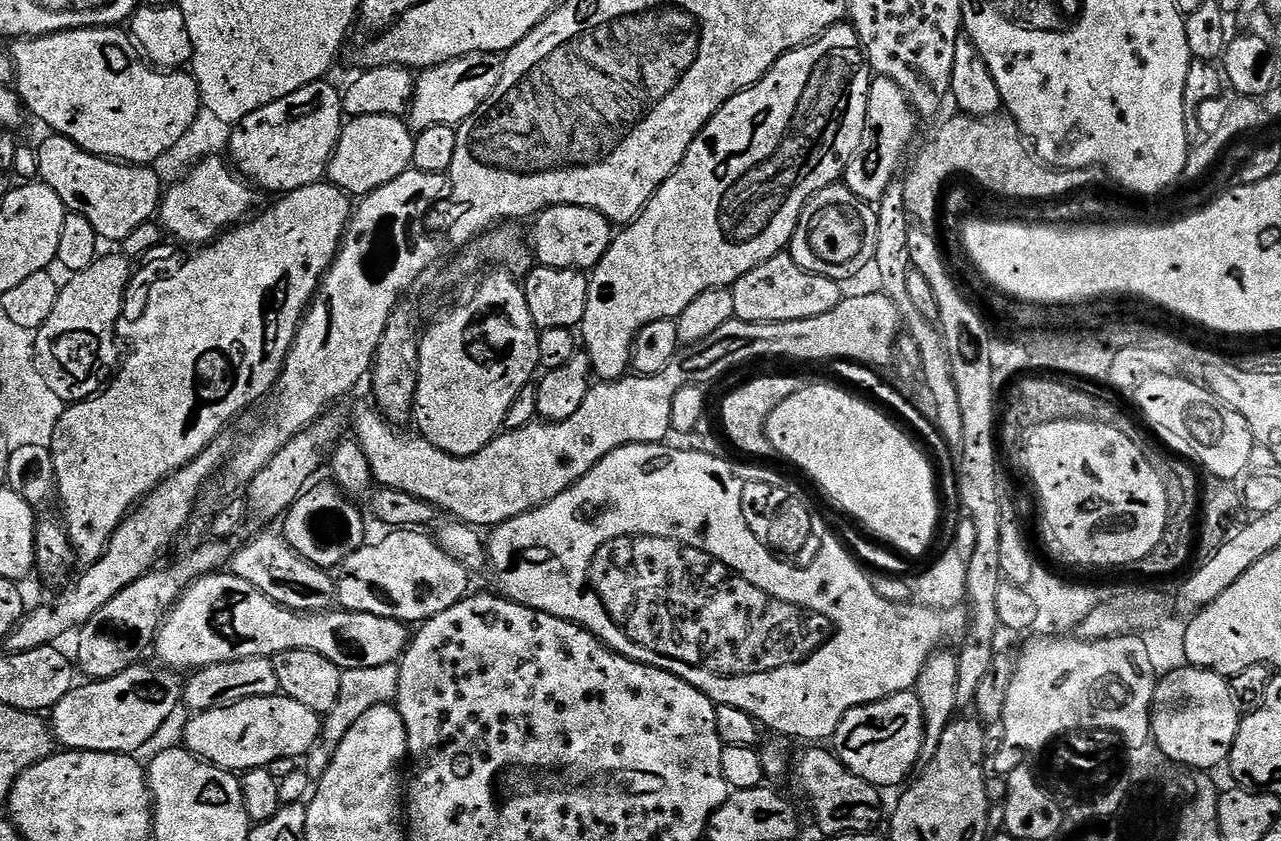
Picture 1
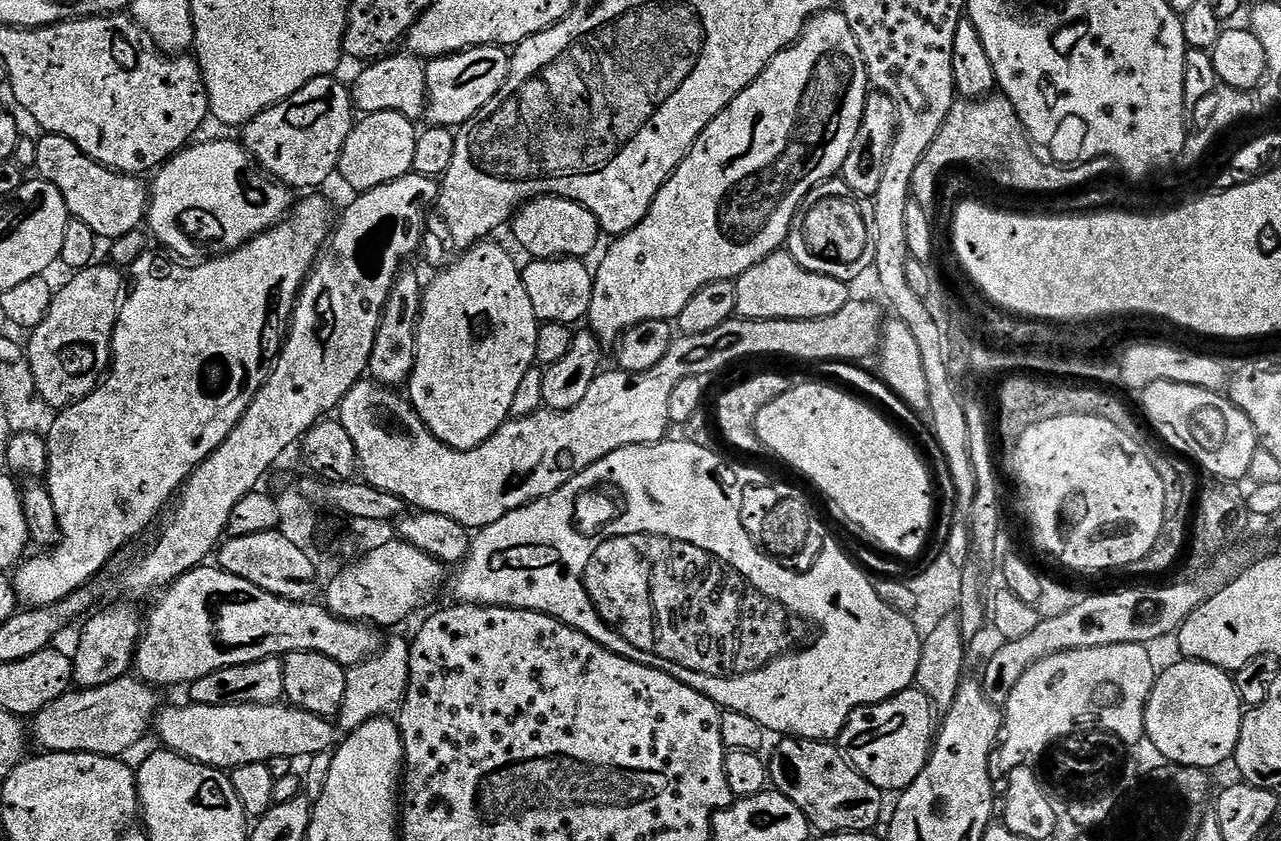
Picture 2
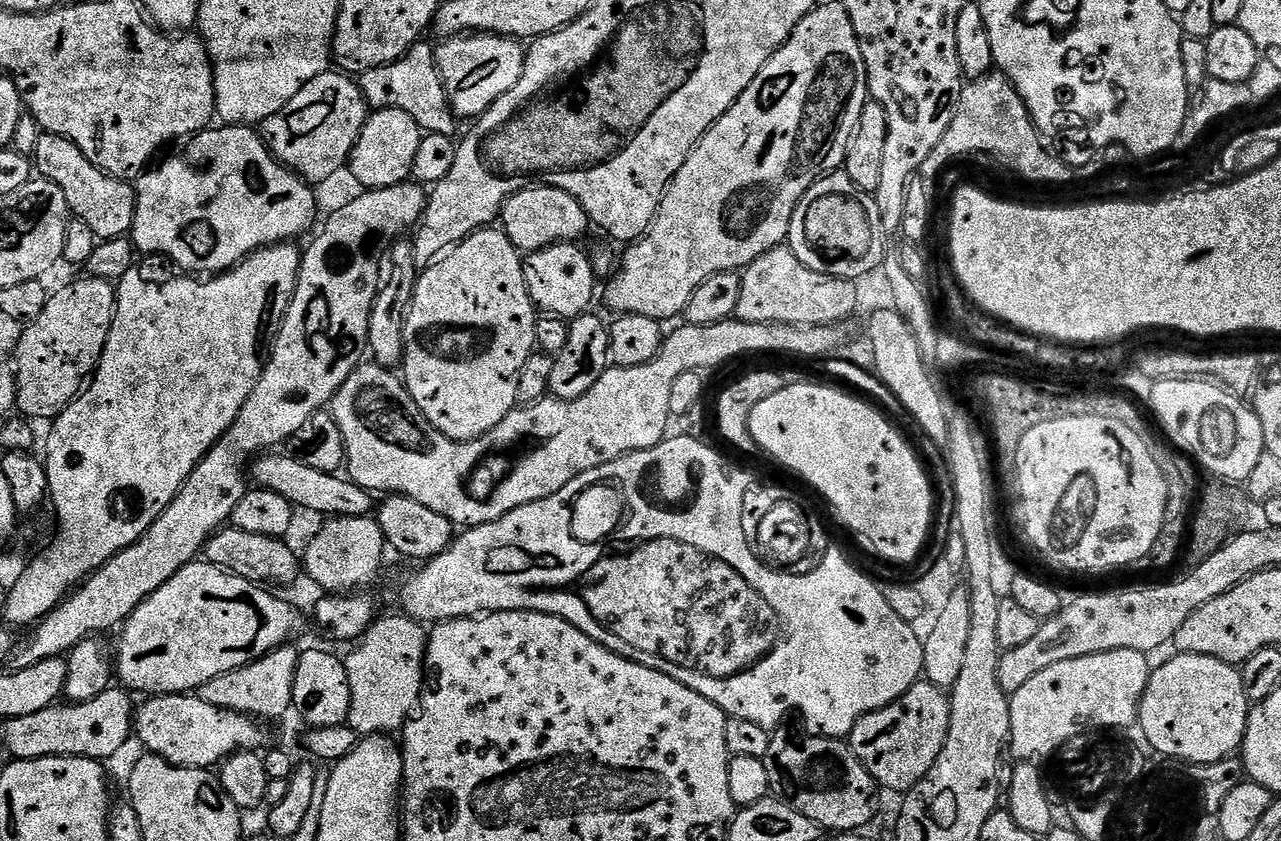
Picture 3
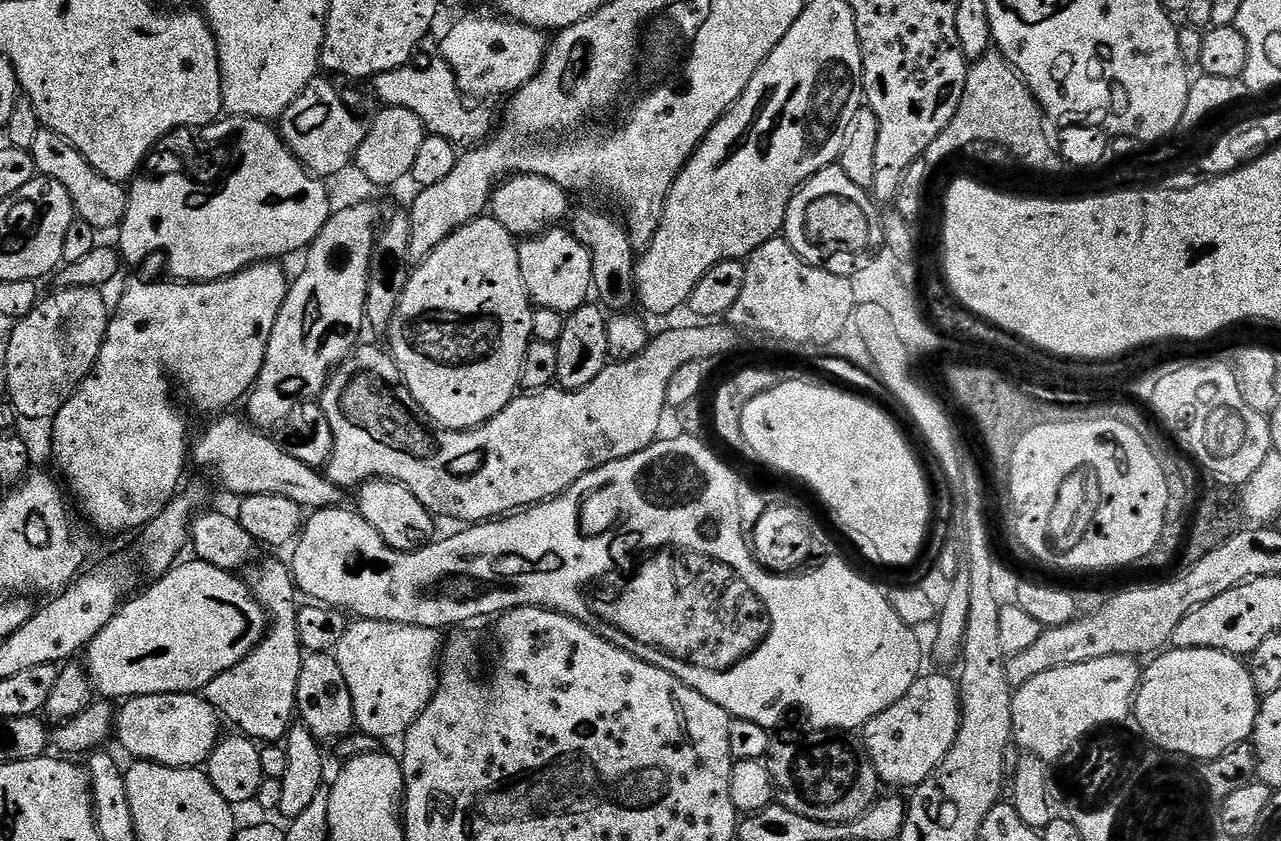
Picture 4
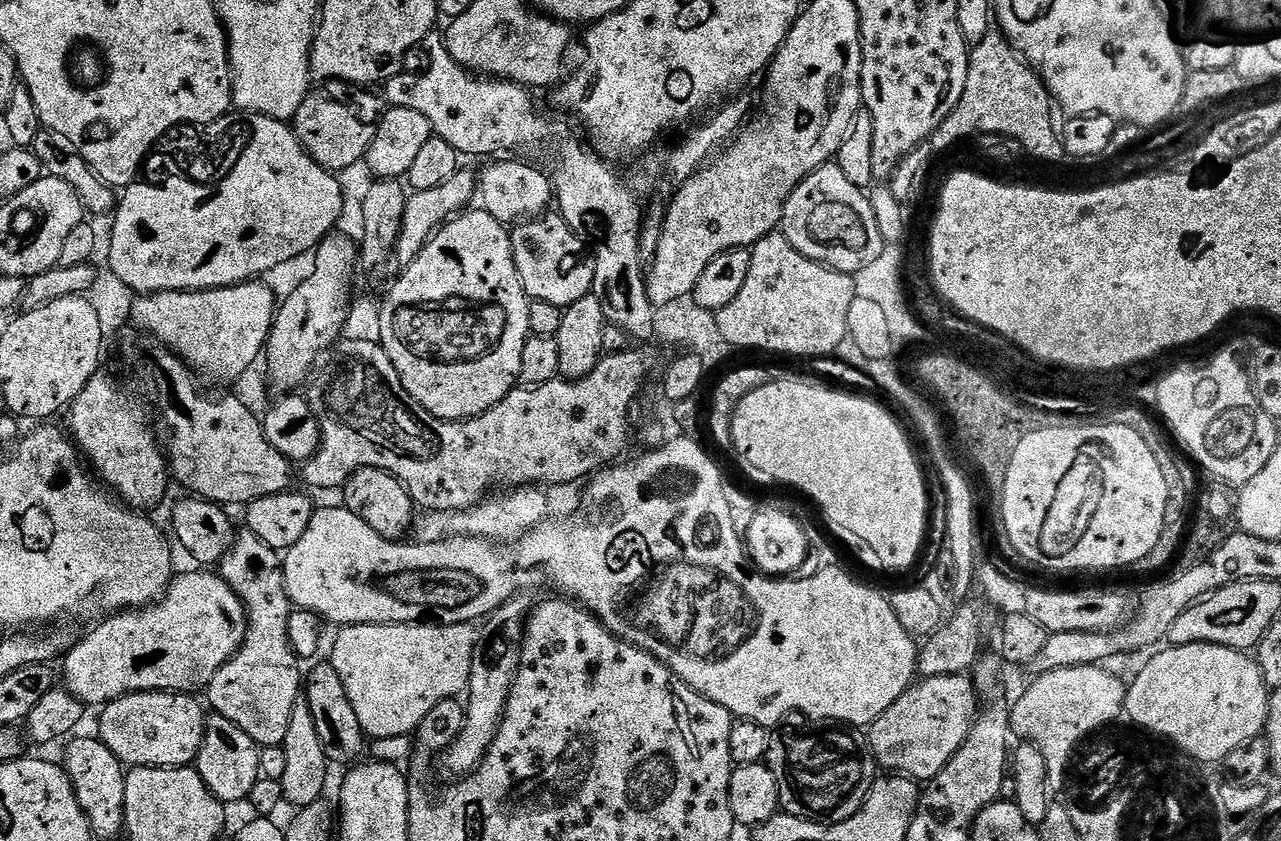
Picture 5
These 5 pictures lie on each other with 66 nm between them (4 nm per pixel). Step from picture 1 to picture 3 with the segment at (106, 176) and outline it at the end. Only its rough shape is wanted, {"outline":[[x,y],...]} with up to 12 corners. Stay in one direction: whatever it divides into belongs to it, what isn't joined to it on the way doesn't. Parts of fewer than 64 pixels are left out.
{"outline":[[41,134],[34,168],[97,241],[127,237],[136,190]]}

